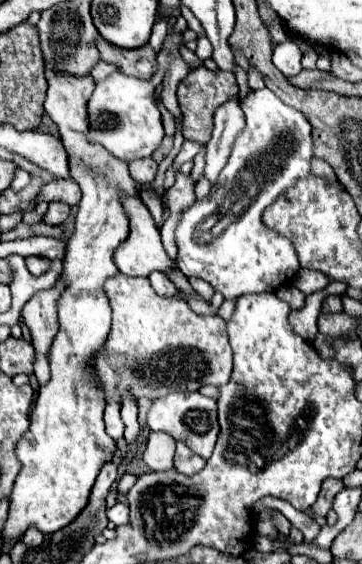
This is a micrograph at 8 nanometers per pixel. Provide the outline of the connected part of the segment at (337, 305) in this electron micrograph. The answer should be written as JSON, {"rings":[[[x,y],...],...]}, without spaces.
{"rings":[[[329,295],[329,297],[325,297],[321,311],[323,311],[323,313],[341,313],[341,311],[343,311],[341,297],[337,297],[337,295]]]}

